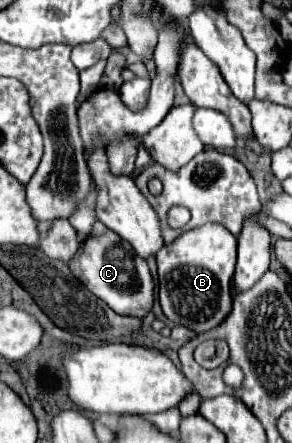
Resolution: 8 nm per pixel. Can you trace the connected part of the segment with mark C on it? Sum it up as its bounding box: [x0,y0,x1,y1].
[69,223,153,317]

